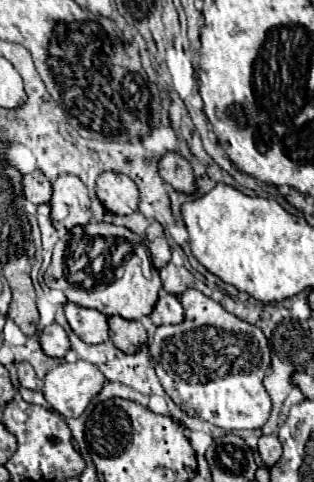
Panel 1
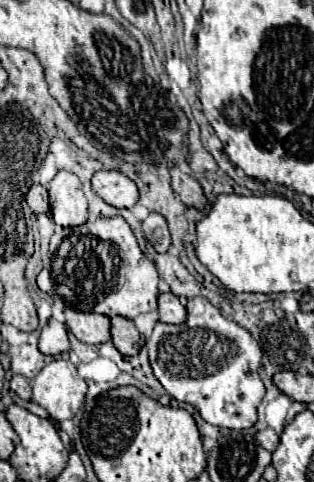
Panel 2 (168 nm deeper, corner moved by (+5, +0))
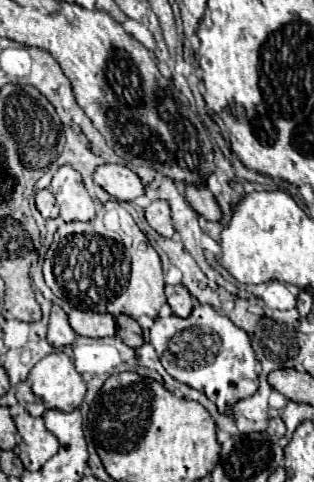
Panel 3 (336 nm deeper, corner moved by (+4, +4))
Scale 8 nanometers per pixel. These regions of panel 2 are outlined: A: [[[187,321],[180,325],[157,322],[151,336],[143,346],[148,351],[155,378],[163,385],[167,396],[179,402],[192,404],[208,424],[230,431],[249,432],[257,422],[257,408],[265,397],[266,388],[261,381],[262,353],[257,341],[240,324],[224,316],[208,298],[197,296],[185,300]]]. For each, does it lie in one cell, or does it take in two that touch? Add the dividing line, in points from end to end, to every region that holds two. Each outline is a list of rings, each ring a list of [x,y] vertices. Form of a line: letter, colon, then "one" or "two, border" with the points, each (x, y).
A: one

